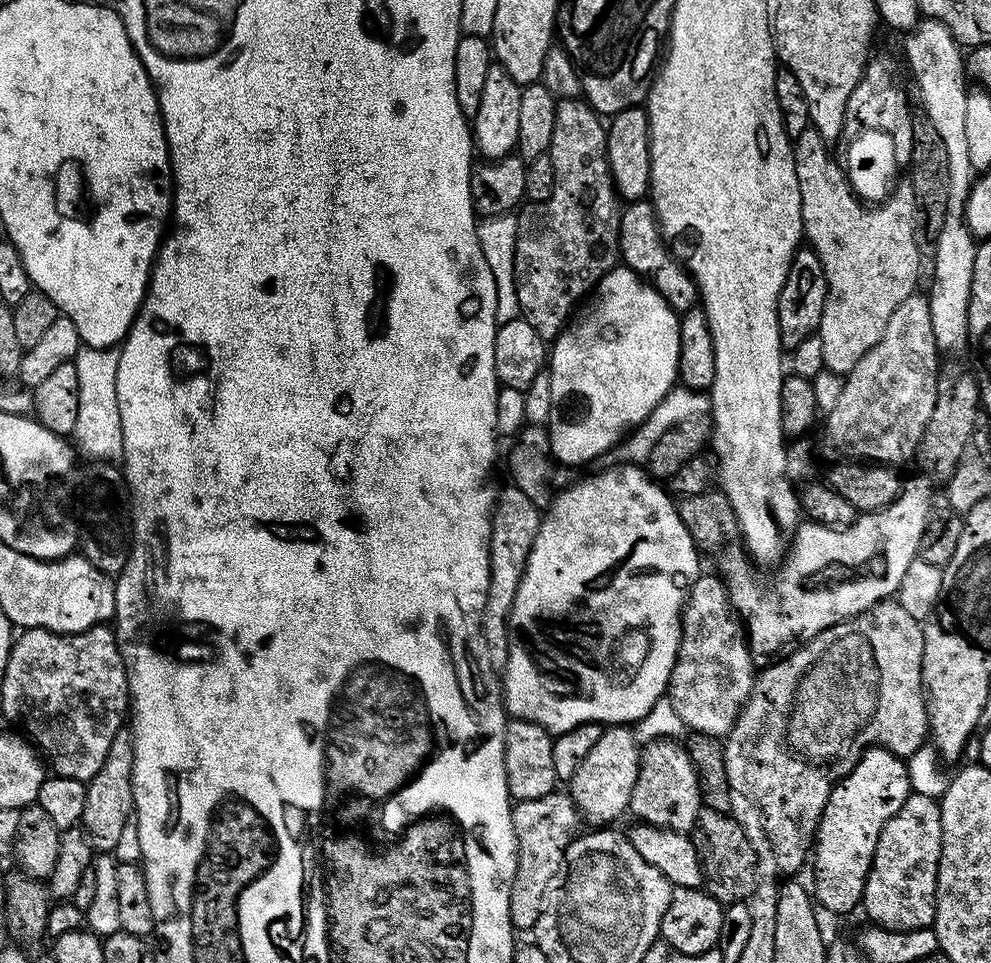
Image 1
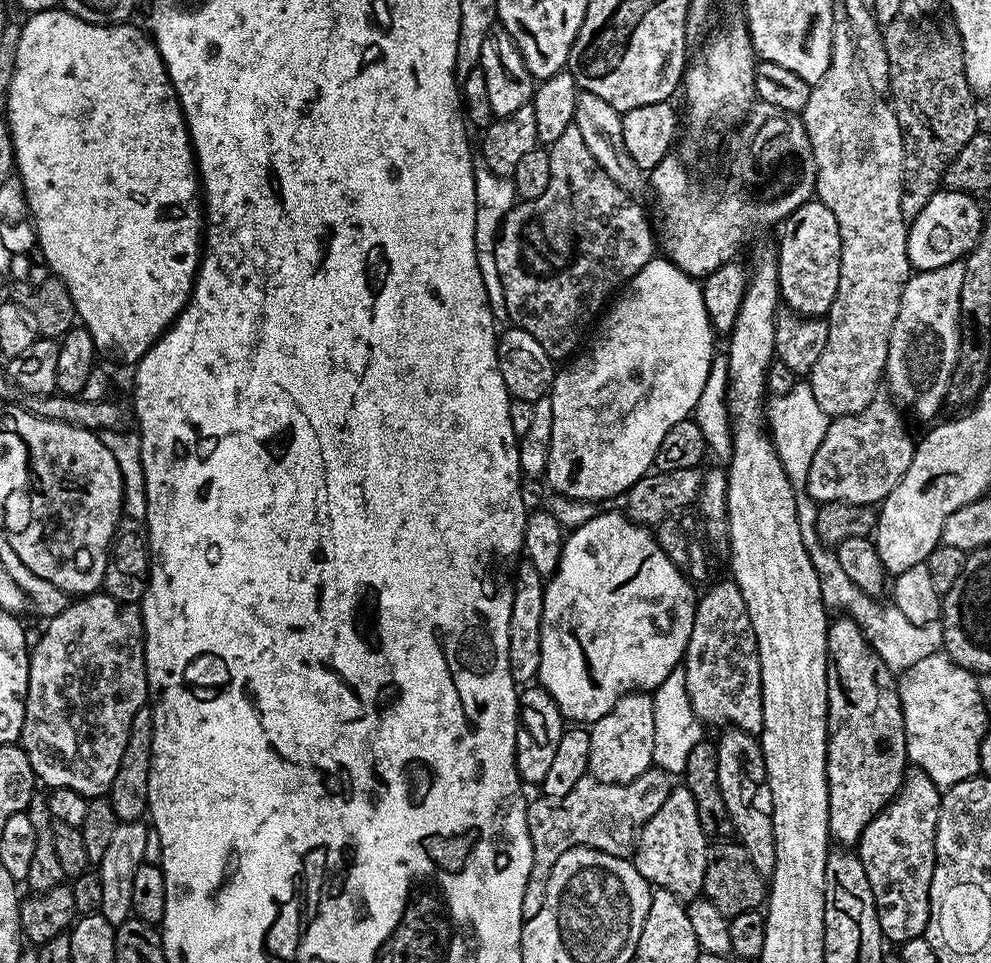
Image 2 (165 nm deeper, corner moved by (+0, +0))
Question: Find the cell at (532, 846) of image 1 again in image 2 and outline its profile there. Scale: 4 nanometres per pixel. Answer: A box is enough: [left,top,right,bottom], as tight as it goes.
[522,766,674,920]

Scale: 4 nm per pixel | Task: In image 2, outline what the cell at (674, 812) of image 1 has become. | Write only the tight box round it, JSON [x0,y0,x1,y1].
[634,786,709,902]

